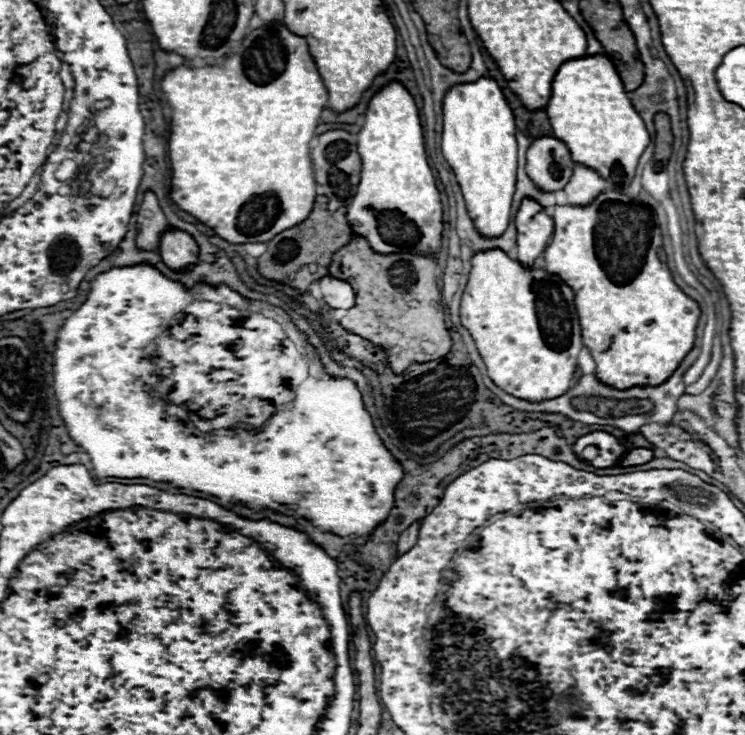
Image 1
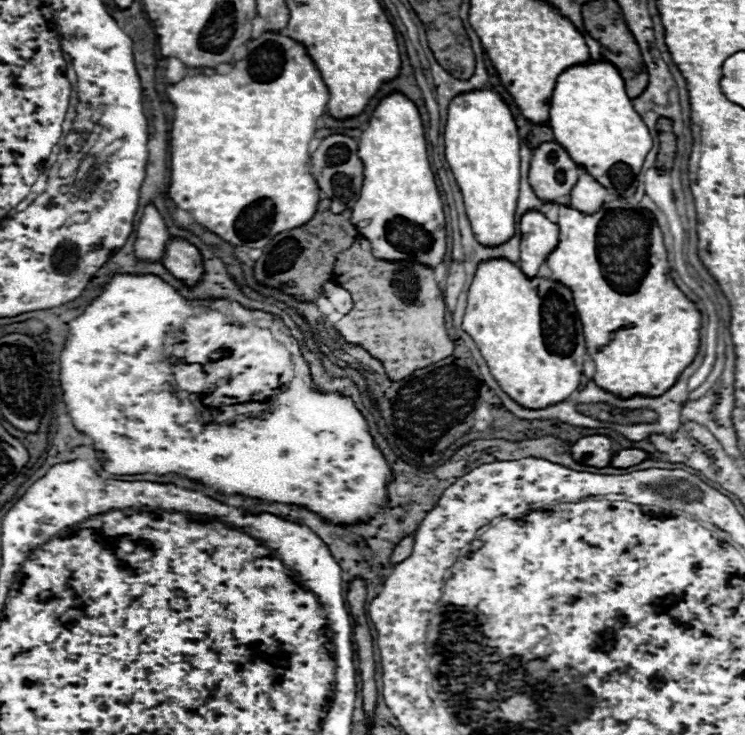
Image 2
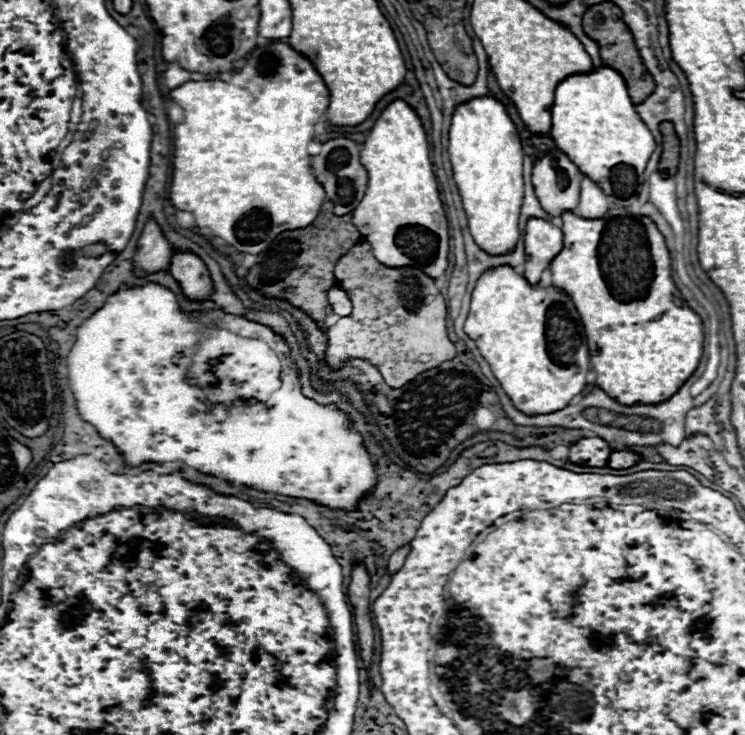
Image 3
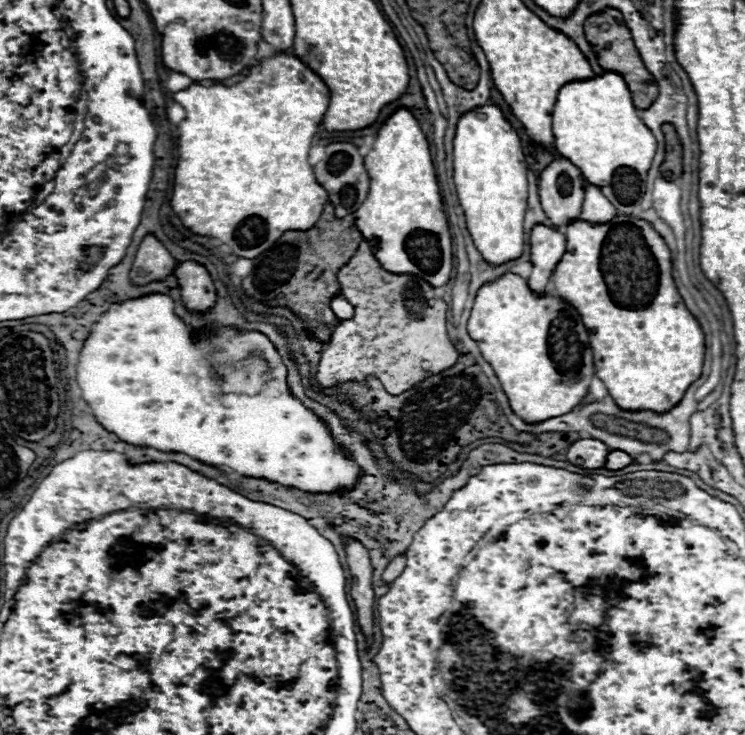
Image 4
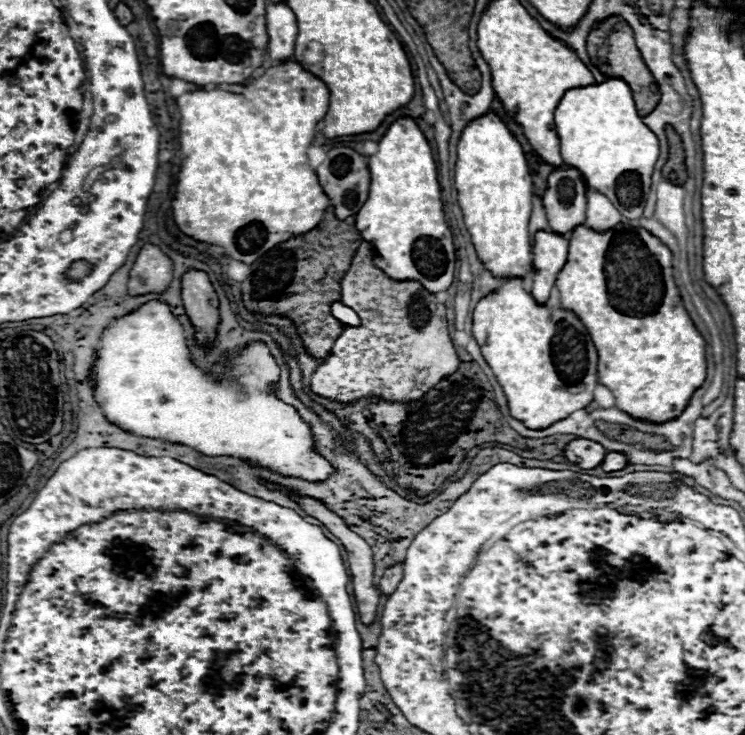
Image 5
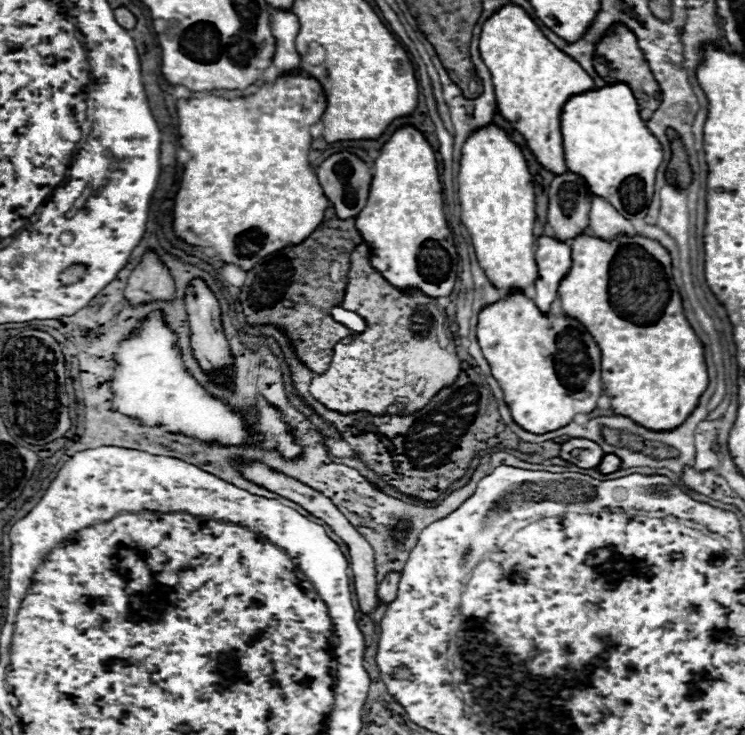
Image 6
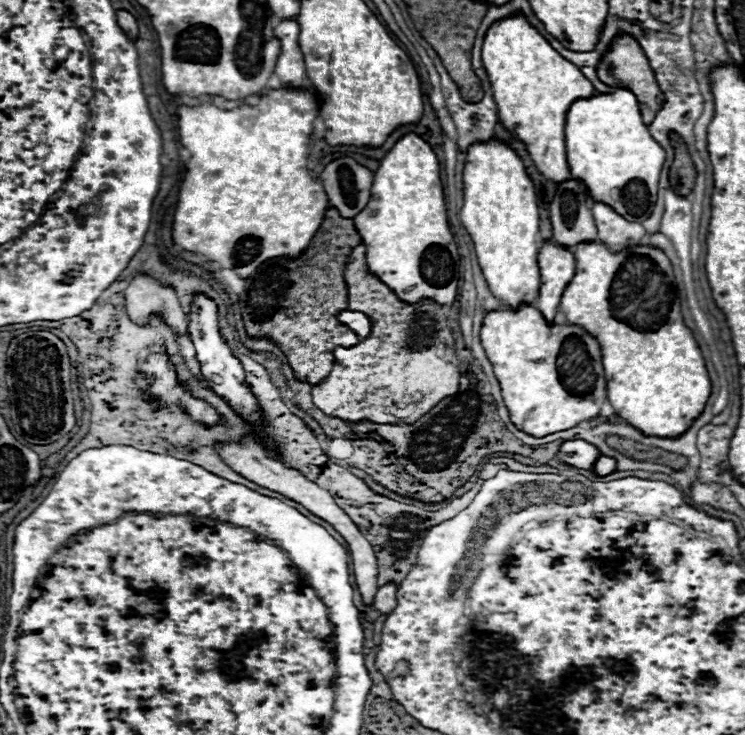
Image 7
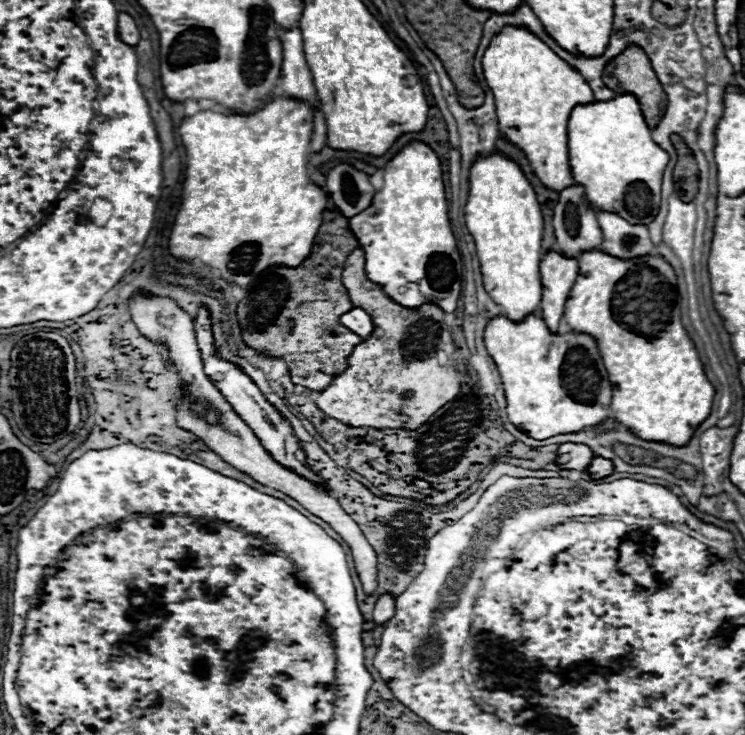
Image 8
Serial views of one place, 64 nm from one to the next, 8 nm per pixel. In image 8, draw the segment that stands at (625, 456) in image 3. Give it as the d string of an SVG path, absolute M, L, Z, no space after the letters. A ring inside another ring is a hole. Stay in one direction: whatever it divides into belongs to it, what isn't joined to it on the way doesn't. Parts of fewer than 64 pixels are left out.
M594 458L592 464L588 466L588 474L592 478L604 478L604 476L610 476L614 472L614 464L608 460L608 458Z

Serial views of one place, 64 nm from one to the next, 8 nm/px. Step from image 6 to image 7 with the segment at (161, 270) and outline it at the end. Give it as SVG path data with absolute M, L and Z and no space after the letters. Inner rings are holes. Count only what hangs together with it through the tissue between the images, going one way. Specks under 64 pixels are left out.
M136 274L136 276L132 278L132 282L130 282L130 286L126 288L124 298L126 298L126 310L128 310L130 318L132 318L134 322L138 322L138 324L142 324L152 312L162 312L162 314L164 314L166 322L168 322L176 332L180 332L180 340L178 340L178 344L180 344L182 356L186 358L190 370L202 378L202 374L200 374L200 366L198 366L198 360L196 360L196 352L194 352L194 346L192 346L192 340L190 340L188 332L186 332L186 328L188 328L188 320L186 320L186 314L182 312L182 308L180 308L180 304L178 304L176 292L174 292L170 286L160 284L156 278L148 276L148 274Z

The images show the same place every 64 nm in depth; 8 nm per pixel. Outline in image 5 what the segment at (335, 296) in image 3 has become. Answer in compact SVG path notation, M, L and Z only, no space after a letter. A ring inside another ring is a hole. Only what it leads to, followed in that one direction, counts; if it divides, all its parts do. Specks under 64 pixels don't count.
M334 302L332 304L332 316L336 316L342 324L348 324L348 326L356 326L360 324L360 318L356 316L356 312L348 306L344 306L342 302Z

